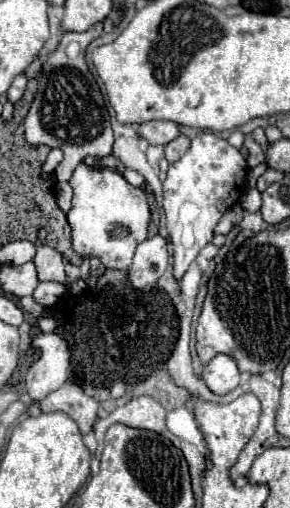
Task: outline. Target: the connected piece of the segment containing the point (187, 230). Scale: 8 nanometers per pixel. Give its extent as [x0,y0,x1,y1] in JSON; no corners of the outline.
[163,133,247,277]

